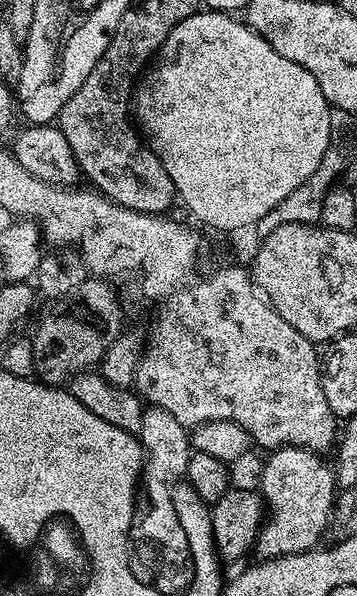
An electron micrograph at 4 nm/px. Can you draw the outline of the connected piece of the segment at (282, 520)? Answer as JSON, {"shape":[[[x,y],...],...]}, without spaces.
{"shape":[[[275,448],[268,453],[265,465],[261,468],[261,499],[265,501],[266,513],[257,534],[255,552],[261,560],[273,560],[277,556],[311,552],[322,543],[321,534],[328,527],[335,507],[335,481],[332,467],[324,464],[322,457],[316,452],[308,452],[306,448]]]}

